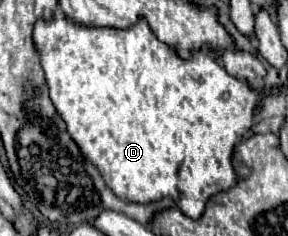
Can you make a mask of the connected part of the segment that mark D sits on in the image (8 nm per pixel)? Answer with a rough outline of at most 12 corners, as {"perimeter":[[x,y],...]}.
{"perimeter":[[36,22],[68,134],[118,198],[198,220],[266,90],[210,52]]}

